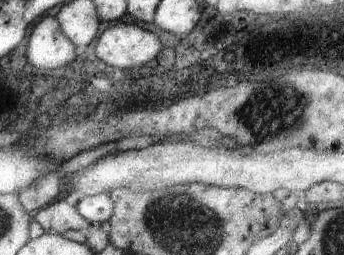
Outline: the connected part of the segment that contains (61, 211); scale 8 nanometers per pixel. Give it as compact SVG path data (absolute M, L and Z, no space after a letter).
M66 199L55 202L51 206L34 214L46 230L46 233L63 234L68 230L88 231L92 223L87 221L70 201Z

